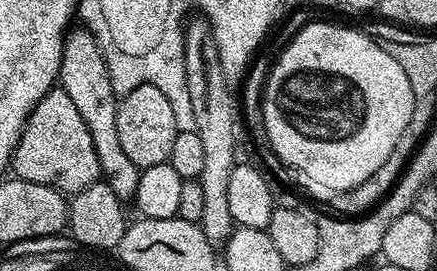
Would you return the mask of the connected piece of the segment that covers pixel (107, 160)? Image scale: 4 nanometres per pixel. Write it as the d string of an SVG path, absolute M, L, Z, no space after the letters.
M73 28L66 34L59 86L67 92L67 96L71 96L79 116L83 116L83 124L87 124L87 132L91 132L91 144L95 144L95 152L101 165L101 178L111 188L115 197L122 200L132 199L137 192L141 170L128 158L127 152L123 152L123 144L119 144L117 123L119 97L115 89L111 88L107 64L104 63L100 46L89 29Z

